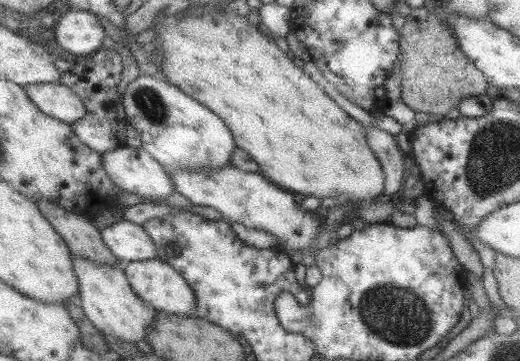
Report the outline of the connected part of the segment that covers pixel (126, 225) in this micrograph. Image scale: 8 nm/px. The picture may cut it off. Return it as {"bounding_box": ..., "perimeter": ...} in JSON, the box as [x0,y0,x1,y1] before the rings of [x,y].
{"bounding_box":[101,218,157,261],"perimeter":[[[123,218],[101,230],[102,240],[120,261],[148,260],[157,256],[152,237],[142,228]]]}

